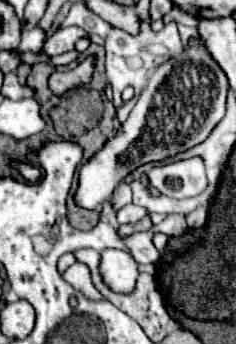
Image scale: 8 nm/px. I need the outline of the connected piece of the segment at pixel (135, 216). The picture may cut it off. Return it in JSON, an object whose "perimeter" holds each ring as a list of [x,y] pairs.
{"perimeter":[[[125,205],[123,209],[119,209],[117,213],[117,221],[119,223],[137,223],[141,221],[143,217],[147,217],[149,211],[145,207],[139,207],[139,205]]]}

